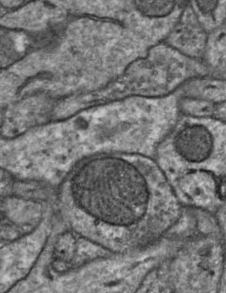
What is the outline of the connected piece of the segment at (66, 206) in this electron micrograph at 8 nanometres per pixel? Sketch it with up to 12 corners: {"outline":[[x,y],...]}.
{"outline":[[154,159],[80,160],[57,193],[70,231],[122,253],[182,205]]}

